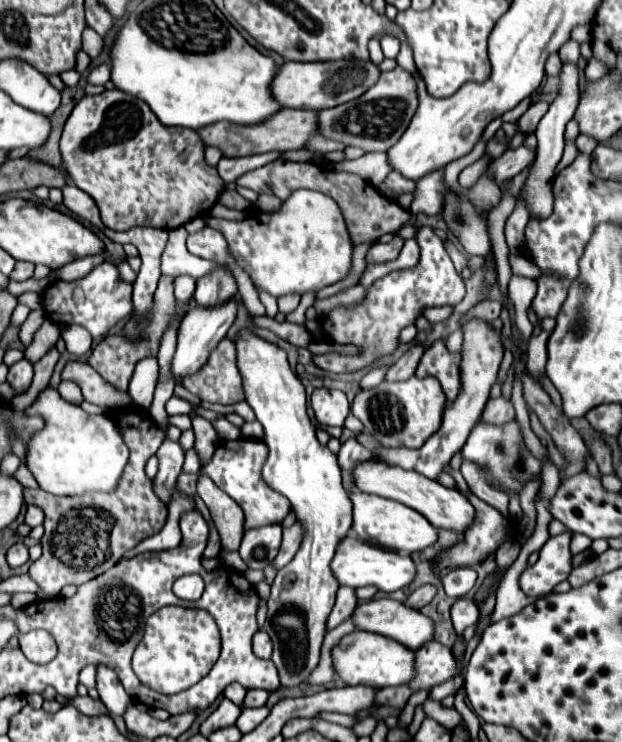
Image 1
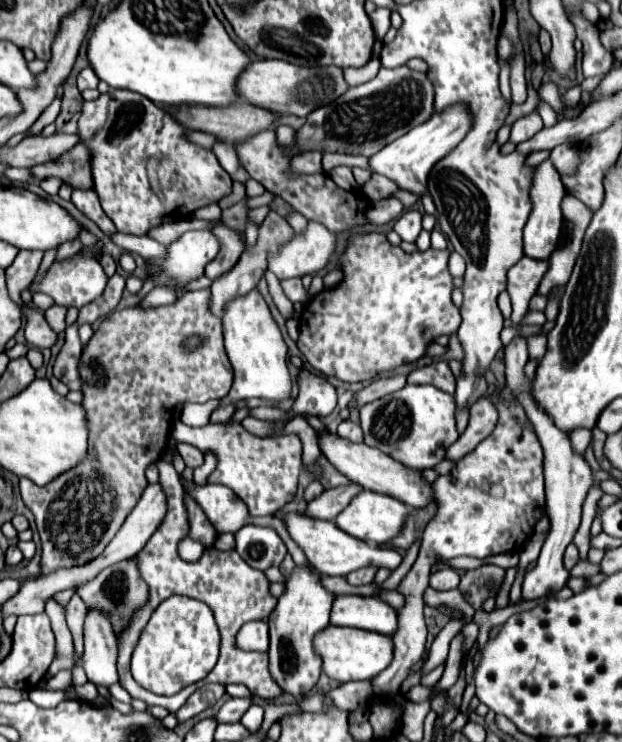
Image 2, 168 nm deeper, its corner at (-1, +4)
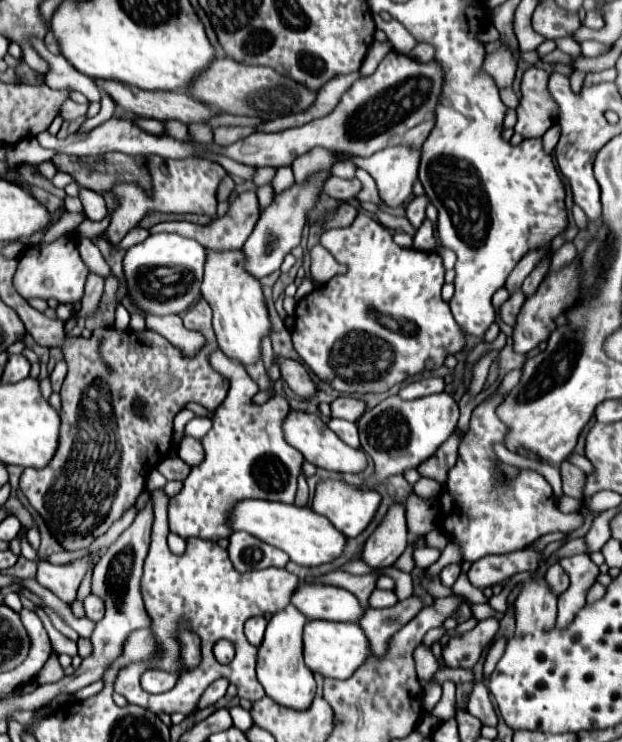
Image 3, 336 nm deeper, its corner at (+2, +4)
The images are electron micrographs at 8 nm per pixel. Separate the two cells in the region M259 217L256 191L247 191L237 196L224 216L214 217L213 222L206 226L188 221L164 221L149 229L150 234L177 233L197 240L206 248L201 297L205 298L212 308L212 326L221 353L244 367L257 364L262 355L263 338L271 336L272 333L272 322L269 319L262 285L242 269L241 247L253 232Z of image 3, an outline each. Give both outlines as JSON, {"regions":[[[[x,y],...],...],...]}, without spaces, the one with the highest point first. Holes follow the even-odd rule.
{"regions":[[[[247,191],[237,196],[224,216],[220,218],[214,217],[213,222],[206,226],[188,221],[164,221],[160,224],[156,224],[156,226],[152,226],[152,228],[149,229],[149,233],[177,233],[181,236],[197,240],[197,242],[200,242],[202,246],[206,248],[206,251],[214,253],[228,253],[241,250],[241,247],[245,245],[247,238],[249,238],[249,235],[253,232],[259,217],[260,213],[256,191]]],[[[206,251],[206,263],[204,267],[204,278],[202,279],[200,292],[205,298],[209,307],[212,308],[212,326],[217,338],[218,346],[225,357],[232,361],[237,361],[246,367],[257,364],[257,360],[262,355],[262,342],[265,336],[271,336],[272,322],[269,319],[269,312],[263,295],[262,285],[259,280],[251,276],[242,269],[242,251],[232,251],[228,253],[214,253]]]]}

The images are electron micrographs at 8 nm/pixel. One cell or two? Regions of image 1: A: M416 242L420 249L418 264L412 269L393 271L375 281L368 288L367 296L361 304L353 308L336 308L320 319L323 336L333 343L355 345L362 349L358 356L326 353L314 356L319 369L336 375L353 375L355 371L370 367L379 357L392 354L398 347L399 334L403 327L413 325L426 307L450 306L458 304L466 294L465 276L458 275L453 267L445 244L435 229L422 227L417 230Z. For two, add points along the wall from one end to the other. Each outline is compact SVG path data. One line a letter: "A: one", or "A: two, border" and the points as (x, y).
A: one

